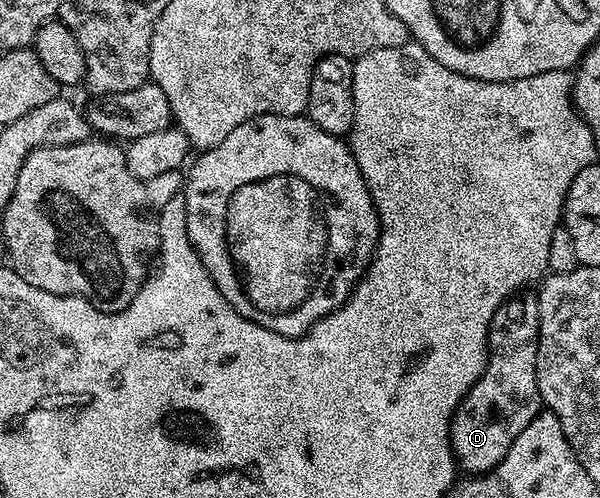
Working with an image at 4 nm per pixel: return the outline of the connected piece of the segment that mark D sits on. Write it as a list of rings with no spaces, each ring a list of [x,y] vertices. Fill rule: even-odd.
[[[510,299],[505,304],[497,308],[497,313],[493,316],[492,332],[496,339],[490,340],[487,346],[487,356],[485,359],[485,373],[481,376],[467,391],[467,395],[461,399],[457,405],[457,410],[453,413],[453,418],[449,421],[449,446],[453,449],[454,458],[462,470],[466,469],[466,474],[480,475],[489,473],[503,459],[503,455],[507,455],[507,451],[511,447],[511,443],[515,443],[515,435],[519,435],[519,431],[523,431],[523,427],[527,427],[527,423],[531,423],[531,419],[535,419],[535,415],[542,412],[543,402],[539,395],[539,383],[537,382],[537,343],[536,340],[529,341],[505,341],[509,337],[509,328],[516,323],[521,317],[521,305],[517,299]]]

